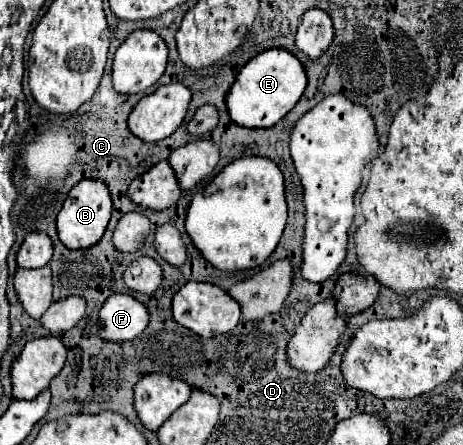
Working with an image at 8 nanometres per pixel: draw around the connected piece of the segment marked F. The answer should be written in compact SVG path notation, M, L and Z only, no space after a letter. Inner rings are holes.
M113 294L99 310L99 336L125 342L139 336L149 322L147 308L127 294Z

